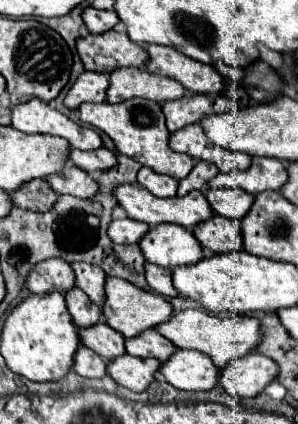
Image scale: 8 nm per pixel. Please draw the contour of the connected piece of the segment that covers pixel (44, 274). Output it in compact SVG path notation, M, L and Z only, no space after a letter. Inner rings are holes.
M45 259L33 267L33 273L27 277L27 287L31 293L43 295L49 291L67 293L75 285L75 273L71 265L63 259Z

